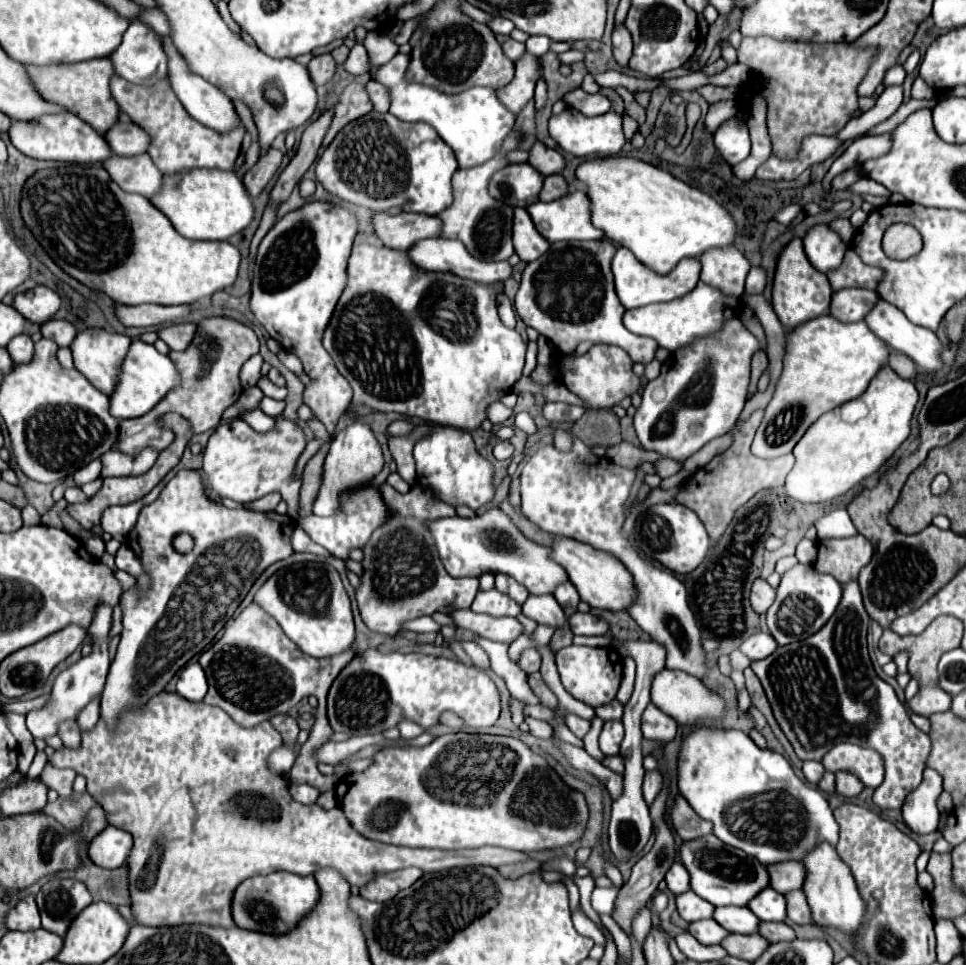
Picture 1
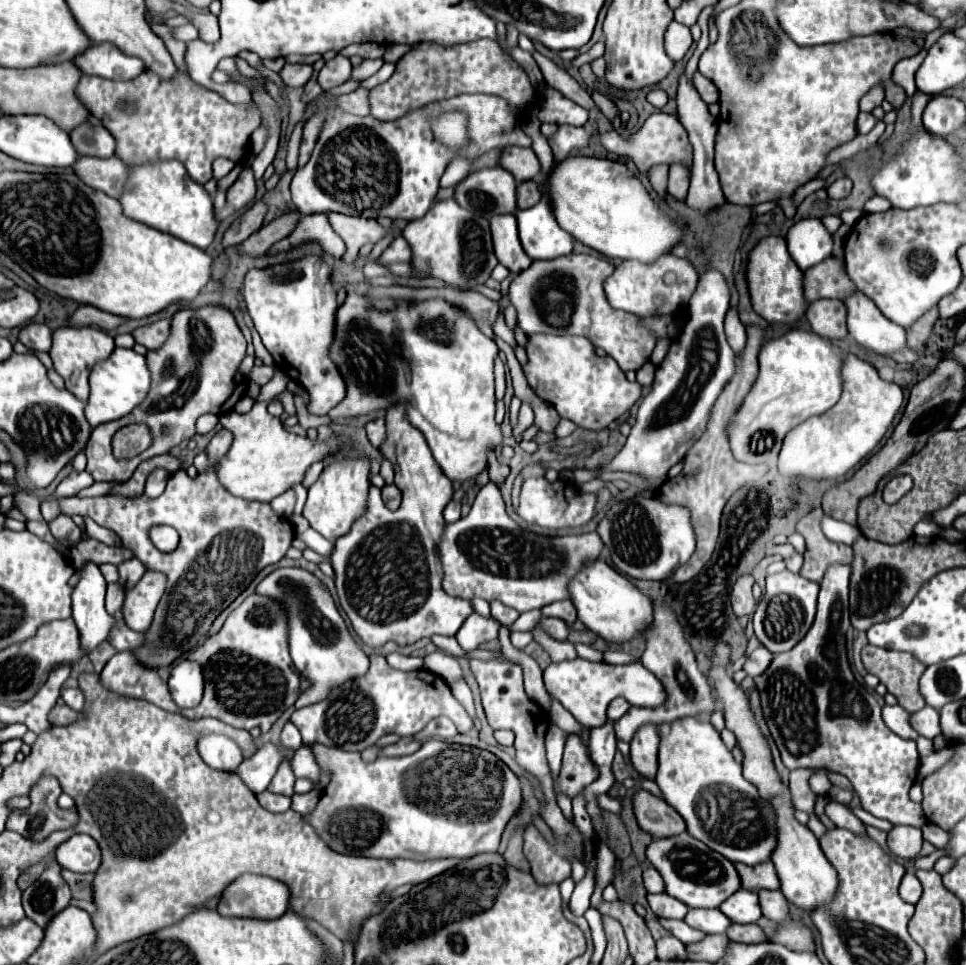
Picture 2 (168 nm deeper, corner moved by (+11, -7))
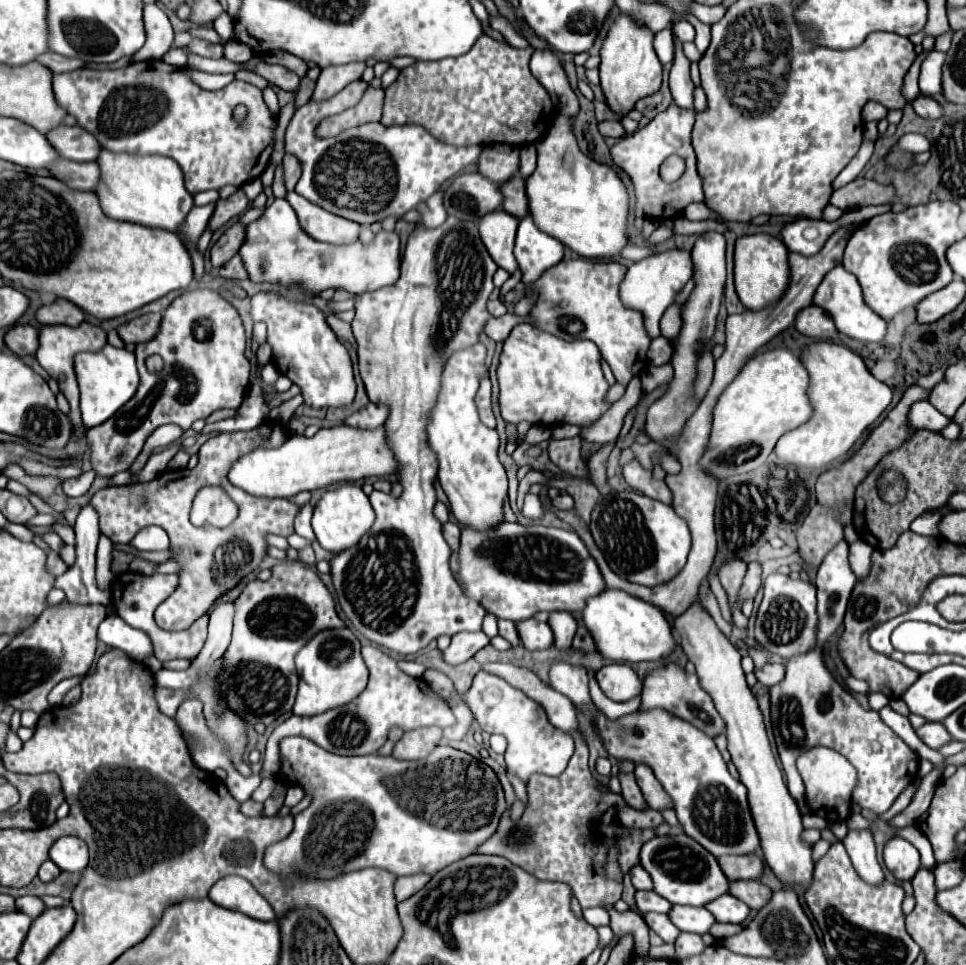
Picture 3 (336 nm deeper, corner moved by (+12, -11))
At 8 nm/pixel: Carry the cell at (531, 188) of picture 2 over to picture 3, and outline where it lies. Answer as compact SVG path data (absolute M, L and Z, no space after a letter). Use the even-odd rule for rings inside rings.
M515 174L515 178L509 178L501 184L503 190L503 210L509 212L515 218L523 218L529 214L527 210L527 194L525 194L525 178L521 174Z

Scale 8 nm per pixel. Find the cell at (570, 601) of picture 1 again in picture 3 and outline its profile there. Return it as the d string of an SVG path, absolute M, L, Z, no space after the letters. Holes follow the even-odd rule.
M551 612L549 626L553 630L553 646L559 650L569 650L577 630L575 618L569 612Z

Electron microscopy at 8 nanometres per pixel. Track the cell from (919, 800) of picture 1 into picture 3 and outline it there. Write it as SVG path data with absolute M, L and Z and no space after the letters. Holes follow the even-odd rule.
M903 838L889 840L883 852L883 858L885 858L885 866L893 872L893 876L899 882L911 880L917 874L917 870L921 868L917 848Z

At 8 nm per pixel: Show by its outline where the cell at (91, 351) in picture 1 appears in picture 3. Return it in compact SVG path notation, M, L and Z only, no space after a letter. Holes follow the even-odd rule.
M81 322L79 326L43 326L39 330L39 350L35 352L37 362L43 366L43 370L57 380L61 394L67 398L71 406L71 422L79 430L81 428L81 414L79 414L79 386L73 370L73 356L77 352L97 352L107 344L107 334L101 326L93 326L89 322Z

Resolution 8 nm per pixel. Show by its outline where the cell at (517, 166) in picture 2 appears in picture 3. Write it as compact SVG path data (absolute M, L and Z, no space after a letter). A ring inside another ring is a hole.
M491 144L485 146L479 154L477 172L491 182L503 184L519 170L519 146L509 144Z

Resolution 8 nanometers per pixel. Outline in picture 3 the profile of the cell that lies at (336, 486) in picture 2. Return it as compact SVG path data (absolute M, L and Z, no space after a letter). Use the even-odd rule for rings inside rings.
M341 484L331 492L325 492L313 512L313 530L321 548L331 554L339 554L339 550L349 550L351 544L359 542L359 538L373 526L375 512L369 504L369 498L359 486Z

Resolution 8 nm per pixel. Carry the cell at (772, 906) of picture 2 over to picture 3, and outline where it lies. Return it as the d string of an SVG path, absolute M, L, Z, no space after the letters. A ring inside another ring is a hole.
M731 882L729 894L739 898L753 910L759 910L771 898L771 890L761 882Z

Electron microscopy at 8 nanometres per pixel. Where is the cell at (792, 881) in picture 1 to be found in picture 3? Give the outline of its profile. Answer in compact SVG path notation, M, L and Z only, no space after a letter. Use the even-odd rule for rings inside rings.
M755 854L723 856L717 858L717 862L729 880L759 880L763 874L763 862Z

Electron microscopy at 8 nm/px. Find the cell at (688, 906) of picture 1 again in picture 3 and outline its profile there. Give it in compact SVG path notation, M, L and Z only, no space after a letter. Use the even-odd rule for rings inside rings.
M645 890L645 892L635 892L635 902L639 912L659 912L659 914L667 914L671 904L661 898L659 894L655 894L653 890Z

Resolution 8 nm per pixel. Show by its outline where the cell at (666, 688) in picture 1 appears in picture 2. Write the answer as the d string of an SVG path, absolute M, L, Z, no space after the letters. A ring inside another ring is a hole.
M574 658L550 664L544 672L546 672L548 694L554 700L558 700L568 712L572 712L572 716L586 728L602 726L606 722L608 704L618 696L626 698L632 706L642 708L658 708L668 700L666 688L640 662L626 666L612 666L606 662L588 662L584 658Z

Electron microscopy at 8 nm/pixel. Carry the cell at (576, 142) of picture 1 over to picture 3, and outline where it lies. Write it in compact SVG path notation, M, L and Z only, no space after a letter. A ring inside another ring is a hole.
M671 104L665 112L657 114L645 128L639 128L635 134L623 136L621 142L617 142L611 148L613 162L633 182L633 188L635 188L635 218L649 218L649 220L655 220L655 222L665 222L665 220L673 220L677 216L683 216L683 210L691 202L703 202L701 178L697 174L695 152L693 152L693 146L691 146L693 122L695 122L693 110L683 110L675 104ZM671 154L679 154L687 162L687 170L677 182L667 184L659 176L659 166Z

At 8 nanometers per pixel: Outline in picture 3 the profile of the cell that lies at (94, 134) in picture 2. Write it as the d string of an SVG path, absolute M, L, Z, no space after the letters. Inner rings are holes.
M57 126L55 130L49 130L45 134L47 140L51 140L51 146L59 150L61 158L75 160L75 162L91 162L99 156L99 142L83 128L79 126Z

